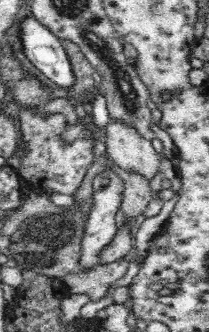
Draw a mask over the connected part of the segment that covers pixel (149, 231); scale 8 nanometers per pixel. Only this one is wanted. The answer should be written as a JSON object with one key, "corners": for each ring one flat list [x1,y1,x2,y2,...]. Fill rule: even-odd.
{"corners":[[178,195,173,196,167,202,163,202,160,212,151,217,143,217,139,225,136,225,134,232,134,255,144,257,147,255,151,240,160,232,167,222,171,212,175,207]]}

